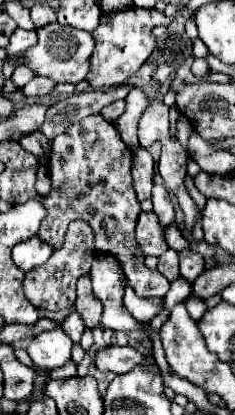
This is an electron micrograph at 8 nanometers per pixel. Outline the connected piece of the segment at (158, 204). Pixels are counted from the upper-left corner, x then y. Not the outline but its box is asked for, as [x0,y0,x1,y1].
[151,183,175,227]

